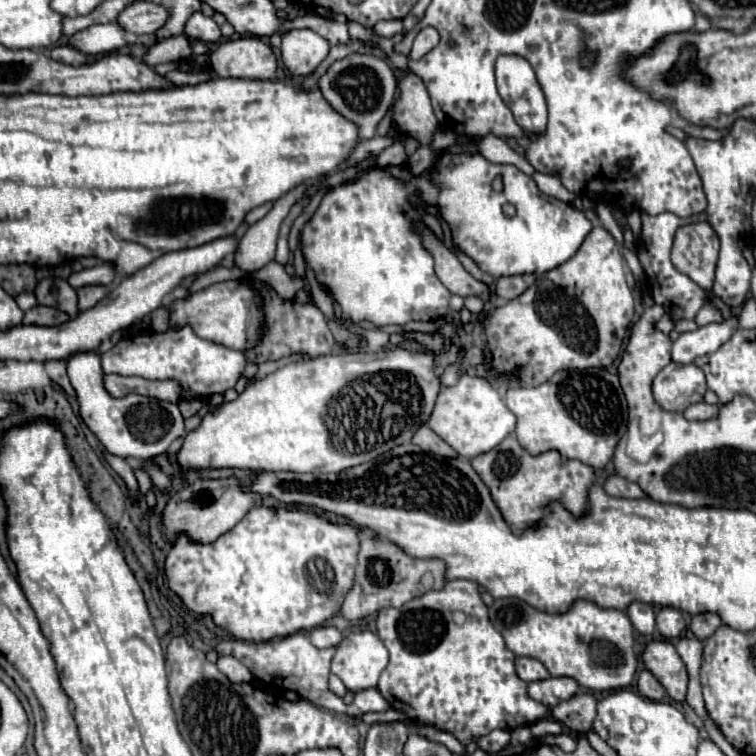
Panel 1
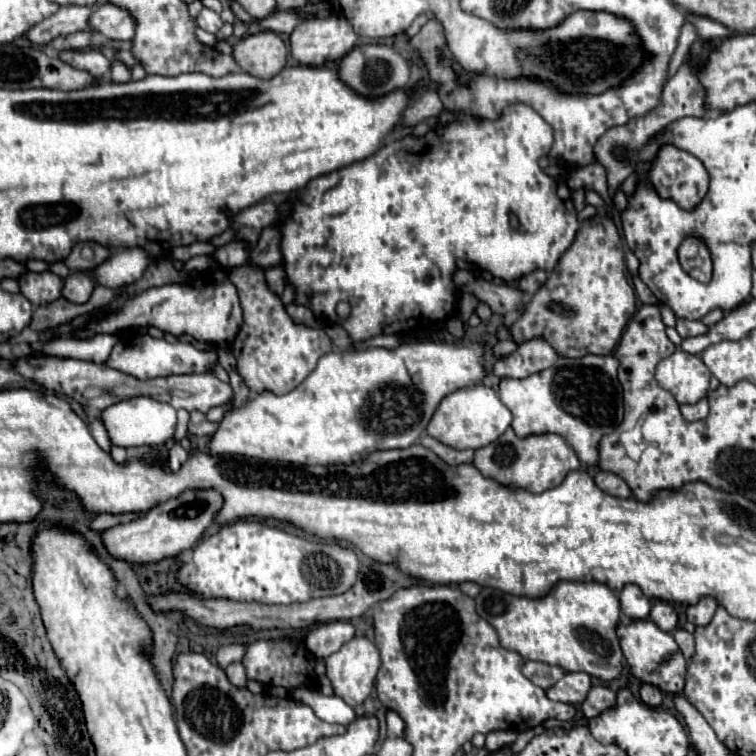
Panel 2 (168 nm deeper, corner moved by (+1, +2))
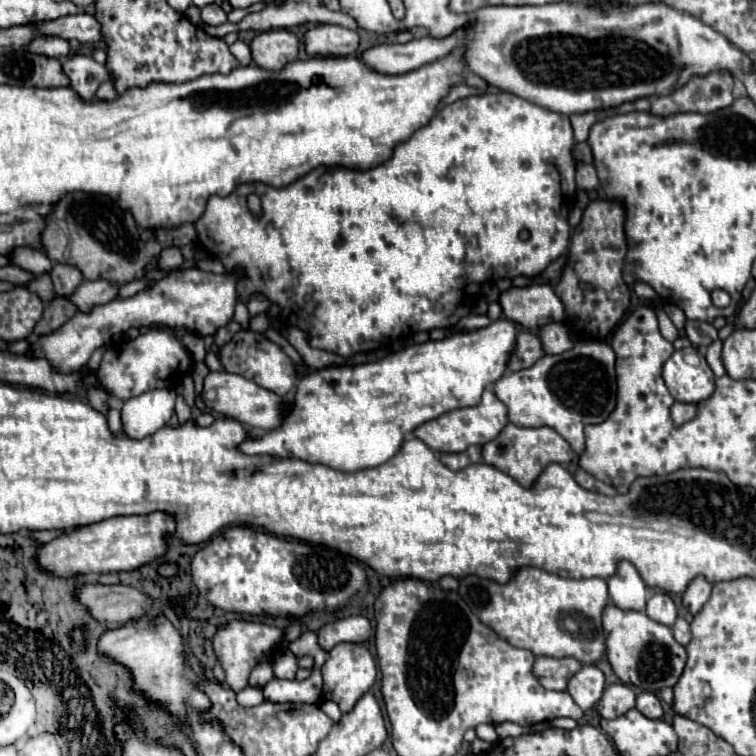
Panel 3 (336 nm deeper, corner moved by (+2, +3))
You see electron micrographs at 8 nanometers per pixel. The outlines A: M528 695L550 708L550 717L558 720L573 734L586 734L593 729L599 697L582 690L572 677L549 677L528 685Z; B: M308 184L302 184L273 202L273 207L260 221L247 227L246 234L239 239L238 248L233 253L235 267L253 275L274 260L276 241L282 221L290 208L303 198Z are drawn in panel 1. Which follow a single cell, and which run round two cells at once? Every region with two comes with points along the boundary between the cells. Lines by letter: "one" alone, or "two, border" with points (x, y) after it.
A: two, border (582, 690), (558, 702), (550, 709)
B: one

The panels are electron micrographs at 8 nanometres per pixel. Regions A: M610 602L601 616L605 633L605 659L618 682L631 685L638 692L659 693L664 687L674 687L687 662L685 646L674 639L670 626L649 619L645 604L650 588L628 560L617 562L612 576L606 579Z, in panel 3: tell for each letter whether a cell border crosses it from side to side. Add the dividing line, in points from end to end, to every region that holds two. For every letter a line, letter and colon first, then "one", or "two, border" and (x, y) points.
A: two, border (610, 602), (622, 609), (644, 611)

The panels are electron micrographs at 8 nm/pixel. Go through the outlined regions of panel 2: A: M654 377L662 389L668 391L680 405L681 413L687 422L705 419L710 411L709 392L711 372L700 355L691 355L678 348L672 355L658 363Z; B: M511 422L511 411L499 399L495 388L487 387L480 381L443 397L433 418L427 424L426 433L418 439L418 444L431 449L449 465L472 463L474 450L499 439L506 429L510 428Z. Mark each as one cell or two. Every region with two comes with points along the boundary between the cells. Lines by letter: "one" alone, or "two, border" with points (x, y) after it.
A: two, border (708, 396), (702, 396), (695, 402), (680, 405)
B: two, border (426, 433), (454, 448), (470, 448), (473, 450)

